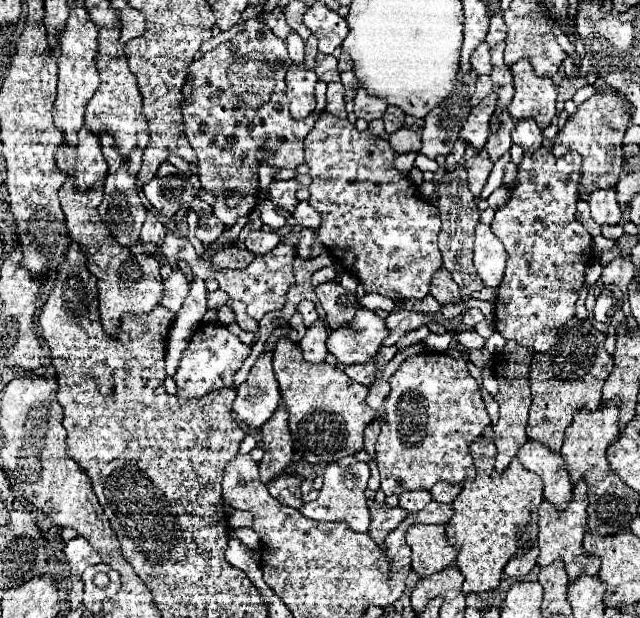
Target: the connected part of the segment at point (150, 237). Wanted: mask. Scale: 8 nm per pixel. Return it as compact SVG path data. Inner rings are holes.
M146 216L146 222L144 222L142 234L140 234L142 242L152 242L152 244L160 246L162 240L164 240L164 236L166 236L164 224L156 216Z

